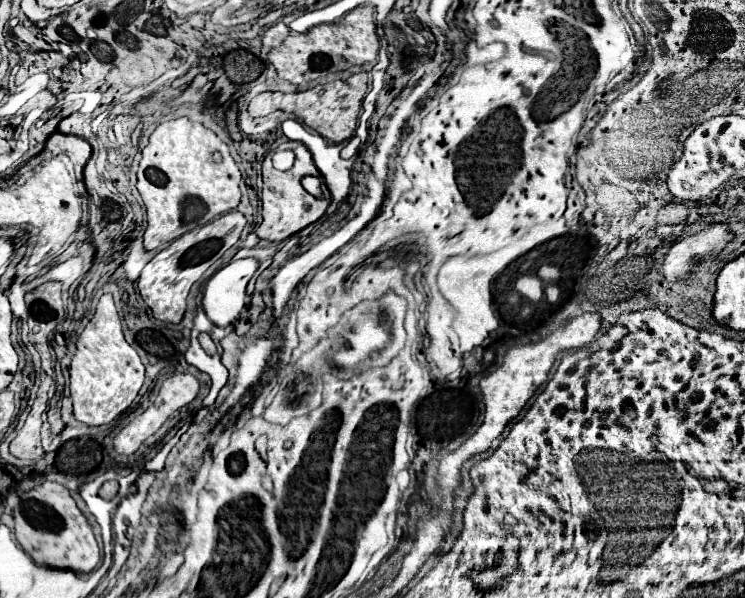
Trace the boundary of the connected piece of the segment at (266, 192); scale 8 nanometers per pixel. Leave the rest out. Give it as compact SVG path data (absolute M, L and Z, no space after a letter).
M288 140L288 142L284 142L284 144L280 144L278 148L280 148L280 150L292 150L292 152L296 154L296 162L294 162L294 166L292 166L290 170L280 172L280 170L276 170L276 168L272 166L272 156L268 154L266 160L264 160L264 164L262 164L262 178L264 178L264 188L262 188L262 218L264 218L264 220L262 220L262 224L258 226L256 234L258 234L258 238L268 240L268 242L280 242L280 240L286 240L286 238L294 236L296 232L300 232L300 230L306 228L308 224L320 220L322 214L326 212L328 204L330 204L330 194L328 194L326 188L322 188L324 200L318 200L318 198L310 196L310 194L302 188L302 184L300 184L300 180L302 180L306 174L322 178L322 174L318 174L318 168L314 166L314 162L312 162L310 152L306 150L306 146L304 146L302 142L292 142L292 140Z

